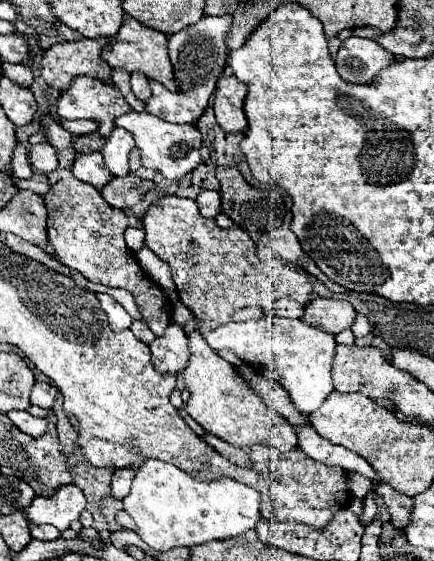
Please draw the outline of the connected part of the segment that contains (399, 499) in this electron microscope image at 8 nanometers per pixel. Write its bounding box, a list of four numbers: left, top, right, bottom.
[374,482,412,534]

